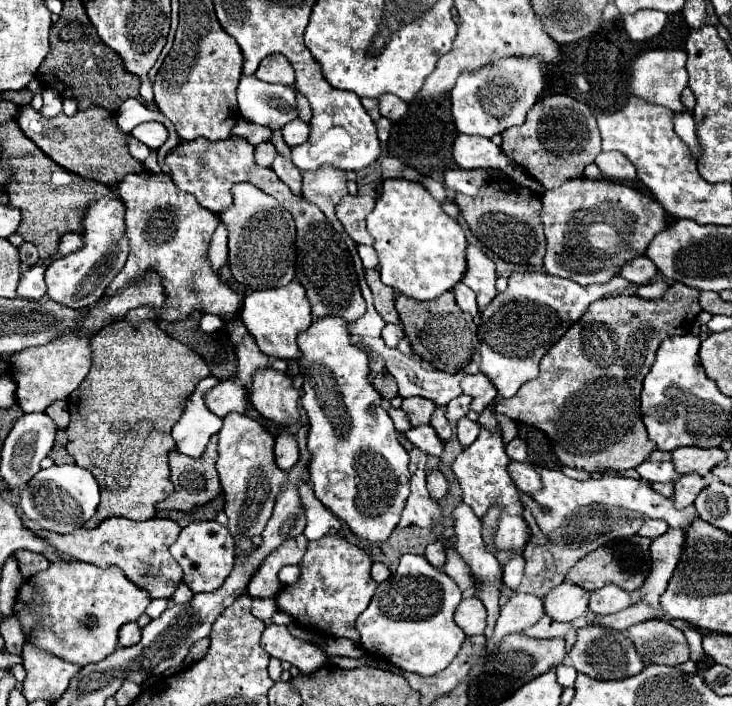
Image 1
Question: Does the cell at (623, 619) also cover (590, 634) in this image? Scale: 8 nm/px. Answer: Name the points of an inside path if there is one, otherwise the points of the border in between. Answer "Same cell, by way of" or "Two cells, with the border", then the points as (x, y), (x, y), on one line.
Two cells, with the border (594, 623), (597, 625), (602, 625), (604, 628), (614, 629), (617, 631), (628, 630)

